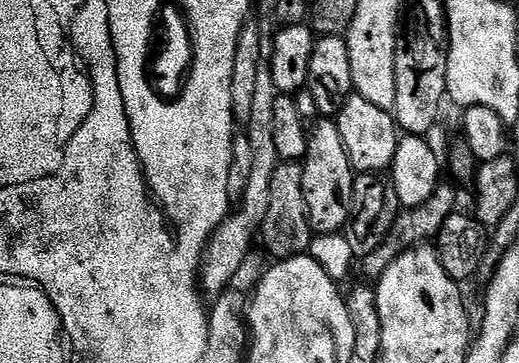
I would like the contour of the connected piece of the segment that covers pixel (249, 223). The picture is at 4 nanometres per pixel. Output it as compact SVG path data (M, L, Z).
M268 34L260 38L260 58L258 62L258 83L254 90L254 103L250 109L250 118L246 122L246 135L250 150L254 153L254 162L250 169L250 182L246 182L244 195L239 197L240 208L233 207L228 217L220 223L209 245L204 249L202 261L202 284L209 297L215 298L228 288L230 278L241 268L242 262L254 251L255 242L261 235L266 213L270 210L270 178L274 170L282 163L276 143L274 143L274 102L278 95L274 86L274 74L270 70L273 37Z

